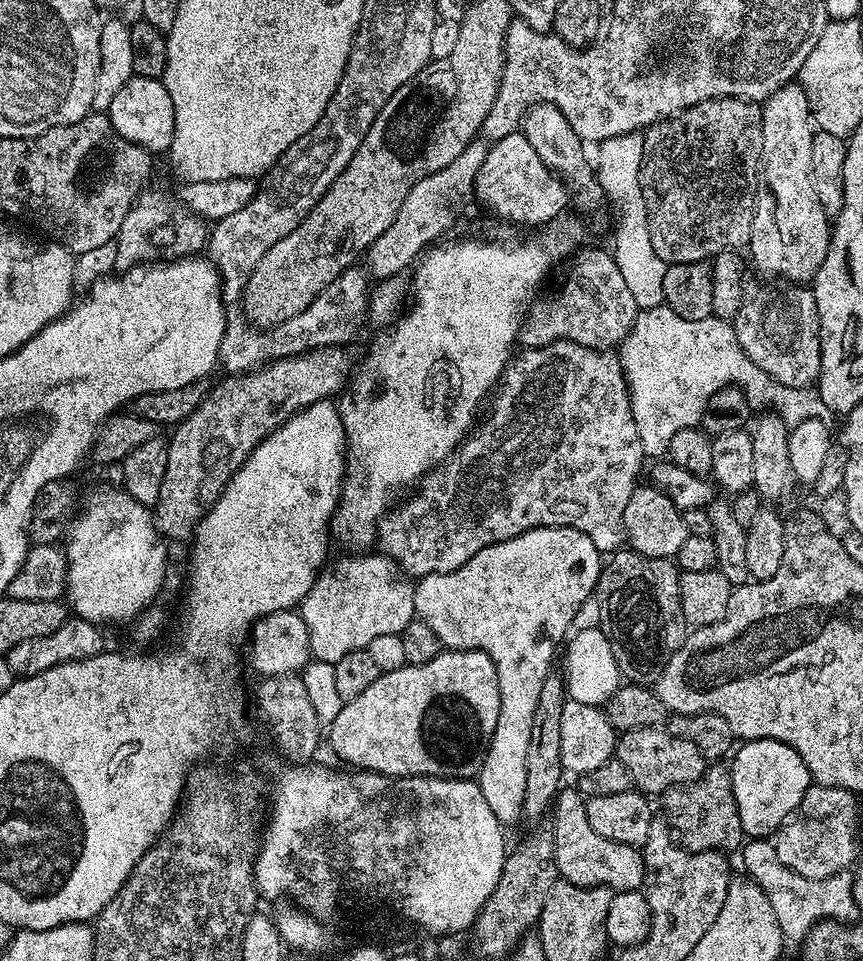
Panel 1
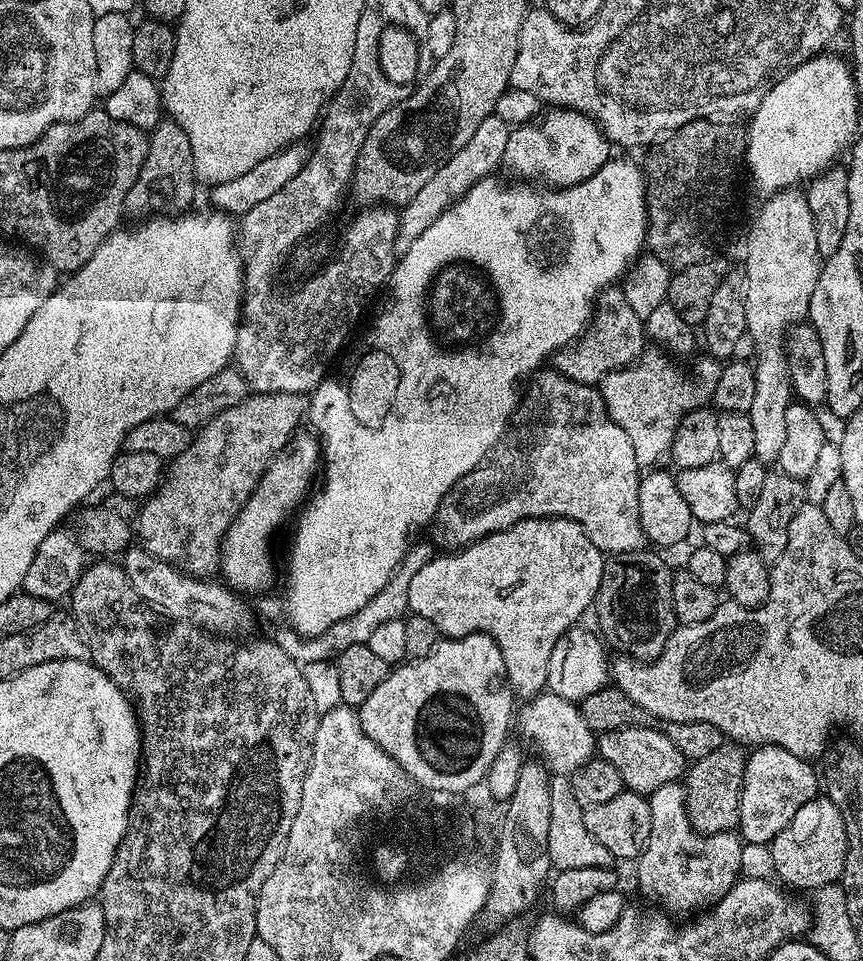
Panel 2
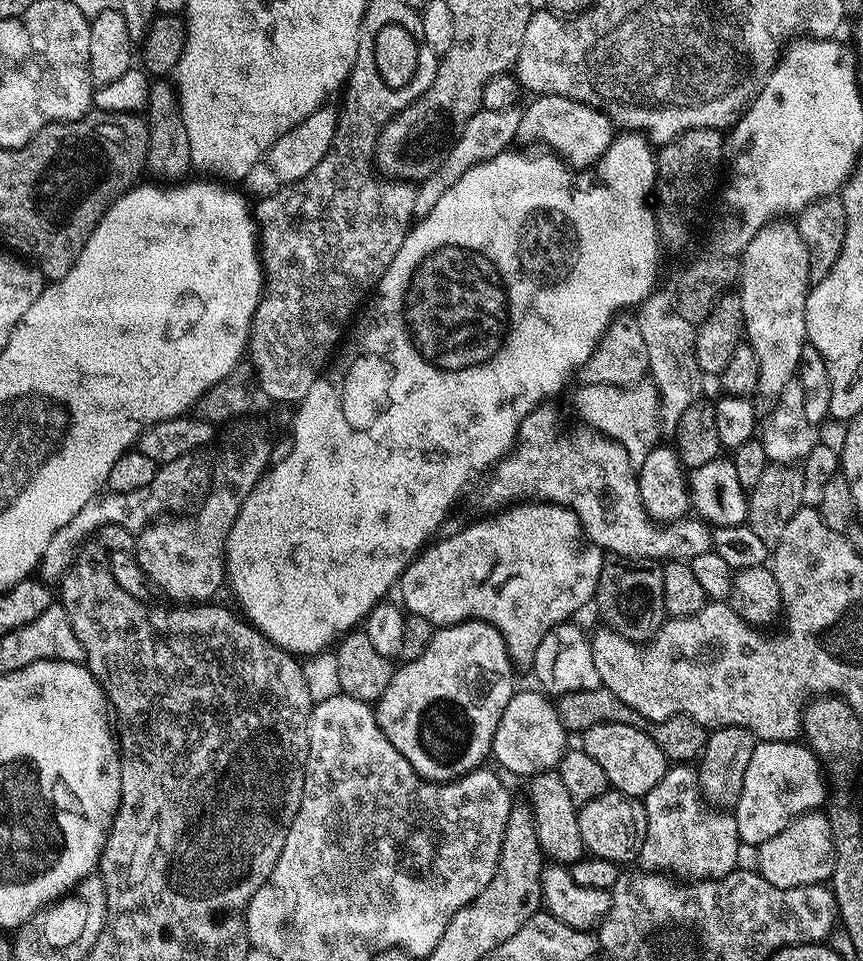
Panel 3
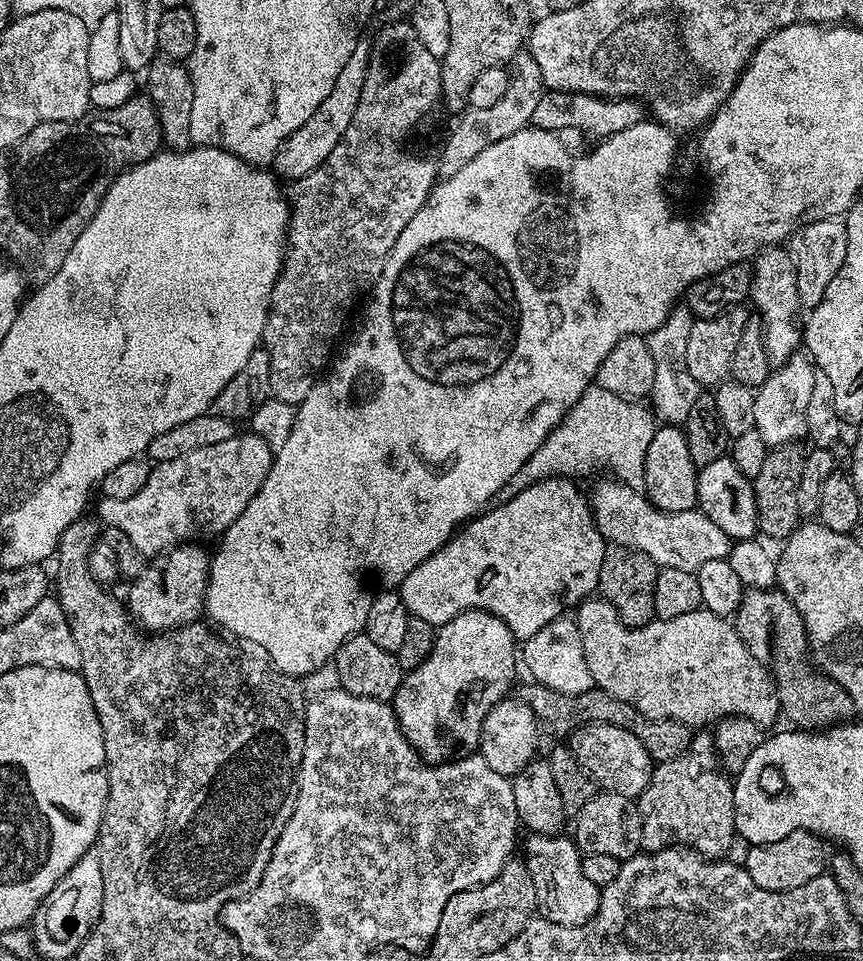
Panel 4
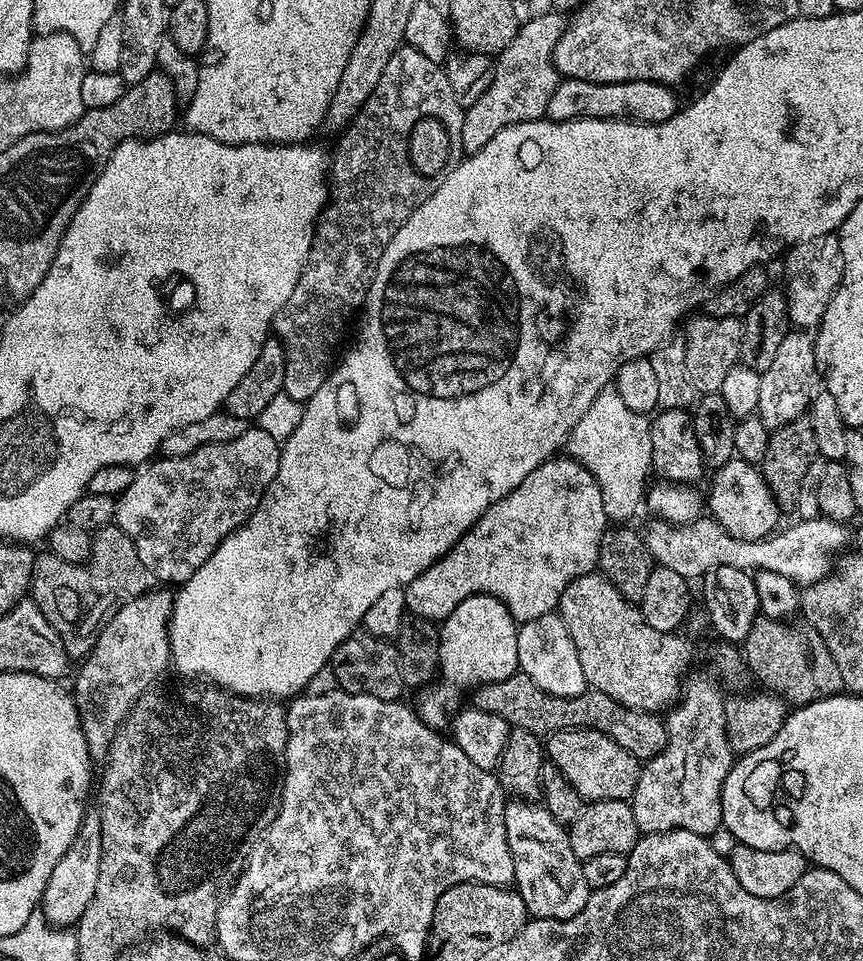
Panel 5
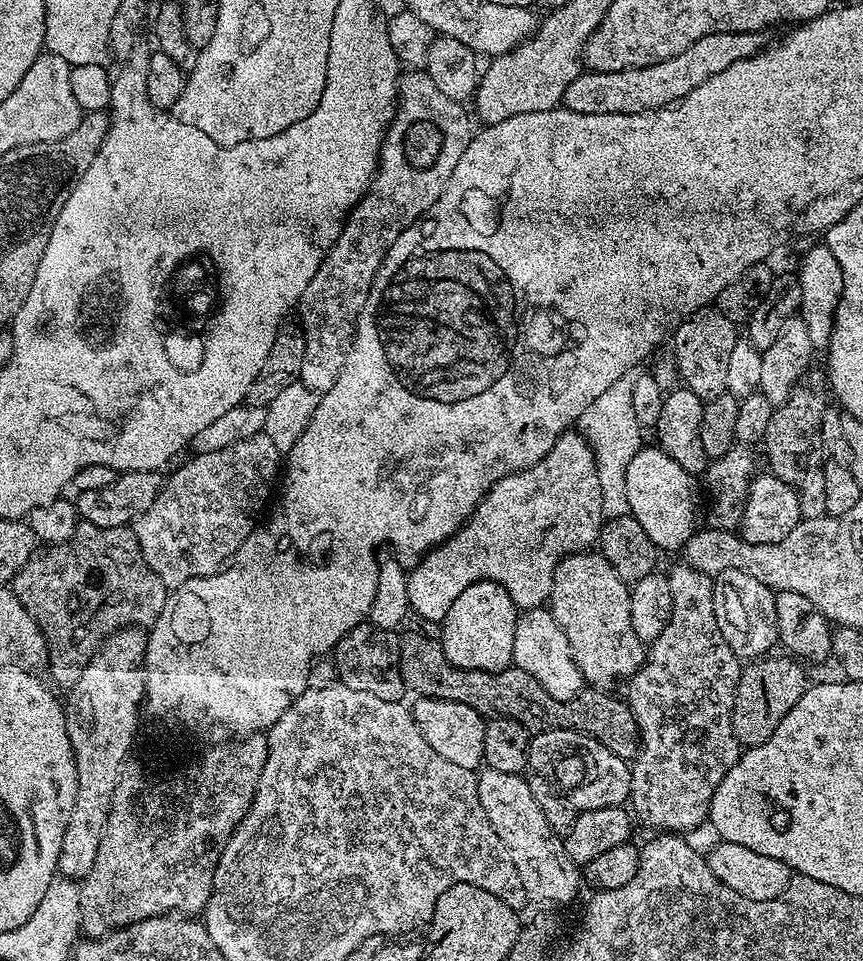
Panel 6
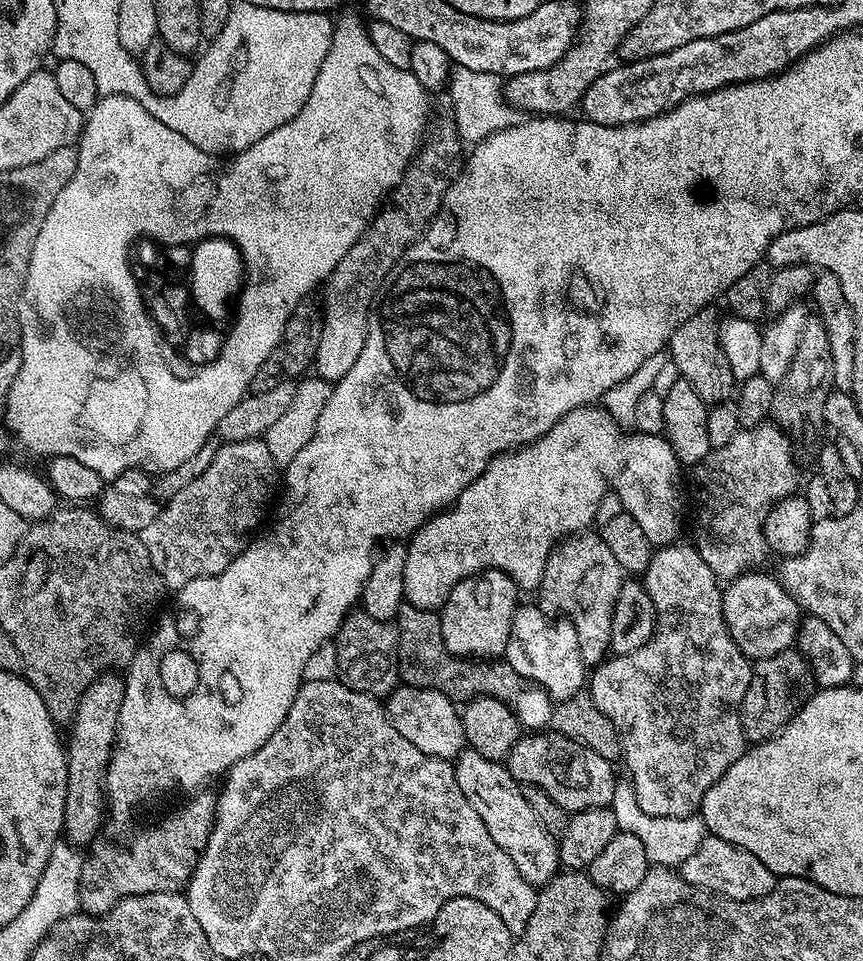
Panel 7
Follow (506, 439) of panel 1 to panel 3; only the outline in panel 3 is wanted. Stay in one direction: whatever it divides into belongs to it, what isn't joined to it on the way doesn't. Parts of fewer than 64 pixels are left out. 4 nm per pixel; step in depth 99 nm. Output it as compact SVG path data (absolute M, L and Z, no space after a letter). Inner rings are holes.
M533 414L522 422L520 427L520 435L512 449L499 464L495 465L494 471L491 473L492 481L488 484L488 500L492 504L500 504L496 506L511 506L517 502L547 502L550 504L560 504L564 508L568 508L582 522L584 532L589 540L596 544L605 553L612 556L625 556L626 558L634 558L635 560L654 560L657 562L667 562L670 560L682 560L691 562L694 558L698 558L700 554L706 554L712 551L712 528L705 521L699 518L685 518L682 520L673 520L671 522L657 522L650 518L650 514L646 514L646 510L642 506L642 498L638 490L638 482L636 481L638 472L633 468L630 458L622 450L620 444L615 444L613 440L599 434L587 434L580 440L580 444L575 444L572 440L556 440L556 436L552 433L552 428L548 425L548 420L541 414Z

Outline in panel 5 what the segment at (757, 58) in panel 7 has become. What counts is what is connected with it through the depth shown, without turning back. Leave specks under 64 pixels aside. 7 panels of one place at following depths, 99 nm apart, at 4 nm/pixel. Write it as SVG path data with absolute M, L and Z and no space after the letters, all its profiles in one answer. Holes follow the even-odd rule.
M561 79L554 94L550 94L550 106L546 113L549 120L579 120L581 118L599 118L610 120L628 117L637 124L657 124L666 122L678 111L676 96L671 87L649 80L634 82L586 82L585 80Z

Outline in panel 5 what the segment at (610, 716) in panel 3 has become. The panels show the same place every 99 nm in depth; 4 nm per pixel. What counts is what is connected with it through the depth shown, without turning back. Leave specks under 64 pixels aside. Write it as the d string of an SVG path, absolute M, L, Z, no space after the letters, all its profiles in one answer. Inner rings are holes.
M519 670L510 678L502 678L502 682L490 682L475 689L471 693L470 704L478 710L486 710L486 714L498 714L512 728L530 730L541 738L567 728L598 730L641 762L654 759L668 744L668 725L657 713L628 708L610 698L610 694L595 690L577 696L555 696L542 690L538 682Z

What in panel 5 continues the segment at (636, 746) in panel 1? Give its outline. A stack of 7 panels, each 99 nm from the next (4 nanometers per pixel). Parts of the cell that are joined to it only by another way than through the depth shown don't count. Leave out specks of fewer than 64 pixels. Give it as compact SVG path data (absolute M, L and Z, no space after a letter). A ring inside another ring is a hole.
M567 728L551 733L546 740L546 756L550 763L562 770L566 782L570 782L586 802L628 800L636 788L642 767L641 761L622 750L618 742L589 728Z

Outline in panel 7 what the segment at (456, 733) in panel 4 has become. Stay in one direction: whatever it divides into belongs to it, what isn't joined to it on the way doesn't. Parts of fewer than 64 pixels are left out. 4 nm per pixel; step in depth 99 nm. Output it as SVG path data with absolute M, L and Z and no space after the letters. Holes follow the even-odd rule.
M493 568L458 582L438 612L446 650L450 650L452 656L473 660L490 661L503 657L510 642L510 626L518 607L516 595L518 589L515 582Z

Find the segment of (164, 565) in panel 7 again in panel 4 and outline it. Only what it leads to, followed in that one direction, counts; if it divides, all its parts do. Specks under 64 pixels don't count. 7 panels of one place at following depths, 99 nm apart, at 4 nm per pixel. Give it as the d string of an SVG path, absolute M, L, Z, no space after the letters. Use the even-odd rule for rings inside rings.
M250 430L245 431L245 436L233 434L226 438L226 442L202 446L202 450L190 450L190 454L182 454L179 458L170 458L170 462L156 464L146 486L142 486L138 494L130 498L103 498L94 512L101 525L122 526L126 538L134 542L141 557L155 558L169 548L200 538L196 536L202 535L207 528L215 534L223 533L225 528L236 521L238 514L246 510L250 498L258 494L262 482L266 482L266 474L270 474L273 459L274 449L261 436L255 436Z

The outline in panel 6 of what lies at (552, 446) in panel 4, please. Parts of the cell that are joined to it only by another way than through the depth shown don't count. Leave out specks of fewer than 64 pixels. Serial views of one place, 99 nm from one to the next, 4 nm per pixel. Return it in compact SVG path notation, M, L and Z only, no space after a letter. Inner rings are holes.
M633 377L618 378L618 382L611 384L599 398L590 402L590 406L586 406L586 410L582 410L578 421L578 431L596 459L599 489L602 490L602 512L609 520L631 513L630 471L642 447L642 429L634 414L633 394Z

